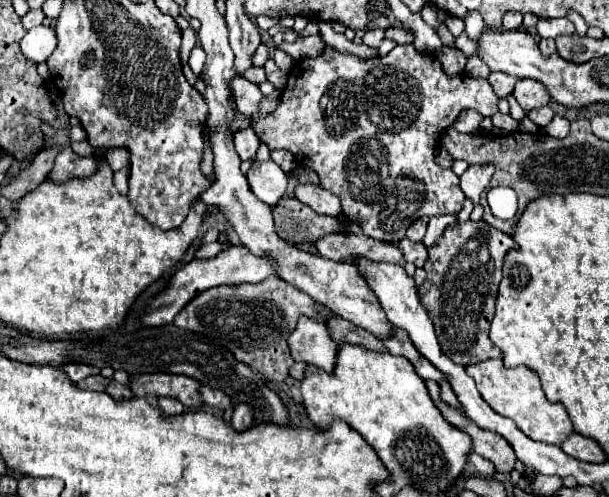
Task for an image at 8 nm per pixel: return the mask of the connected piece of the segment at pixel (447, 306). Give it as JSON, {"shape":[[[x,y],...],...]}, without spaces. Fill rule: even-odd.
{"shape":[[[485,220],[463,222],[447,226],[443,236],[427,248],[425,272],[427,278],[419,286],[419,298],[435,324],[435,334],[441,344],[441,350],[459,364],[469,364],[471,360],[485,360],[501,356],[501,350],[489,340],[489,322],[495,314],[497,286],[501,282],[501,266],[505,254],[517,248],[515,240],[507,234],[501,234]],[[455,328],[455,340],[453,340]],[[489,352],[489,354],[485,354]]]}

